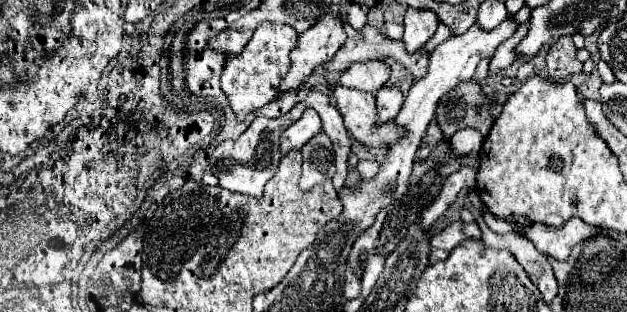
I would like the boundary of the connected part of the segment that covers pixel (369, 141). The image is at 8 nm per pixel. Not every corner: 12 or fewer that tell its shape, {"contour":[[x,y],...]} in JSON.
{"contour":[[338,83],[334,97],[348,133],[362,145],[388,149],[406,127],[378,121],[372,93]]}

